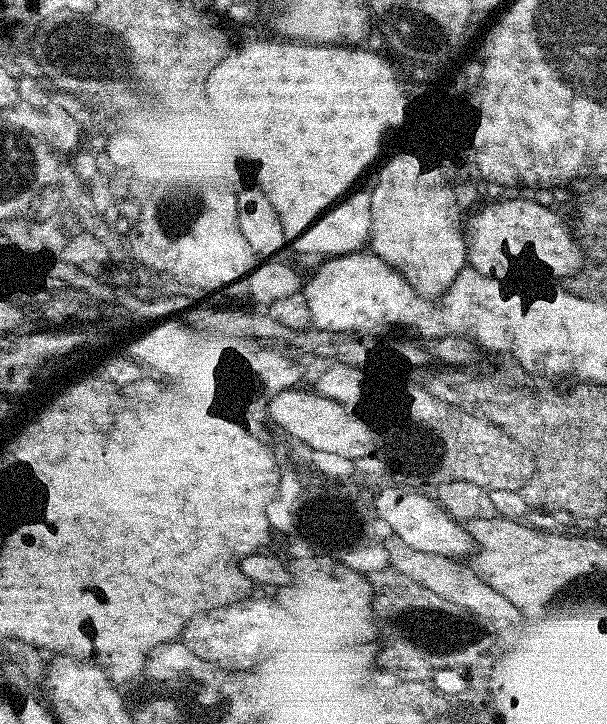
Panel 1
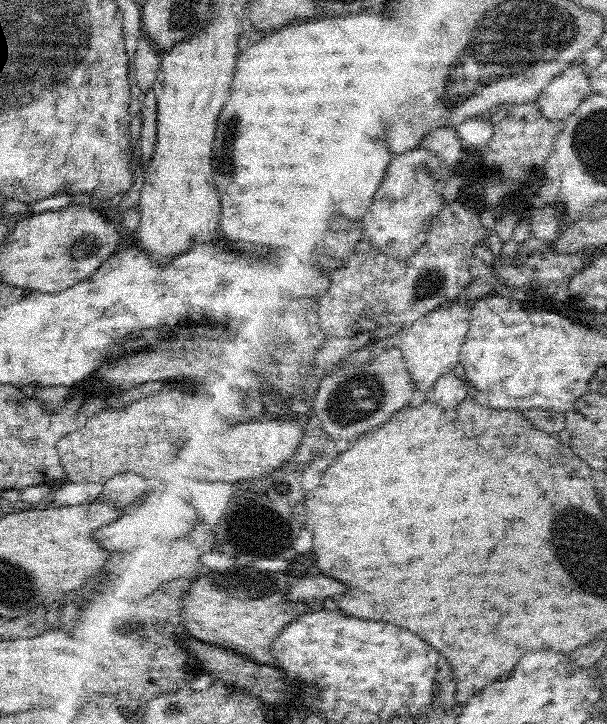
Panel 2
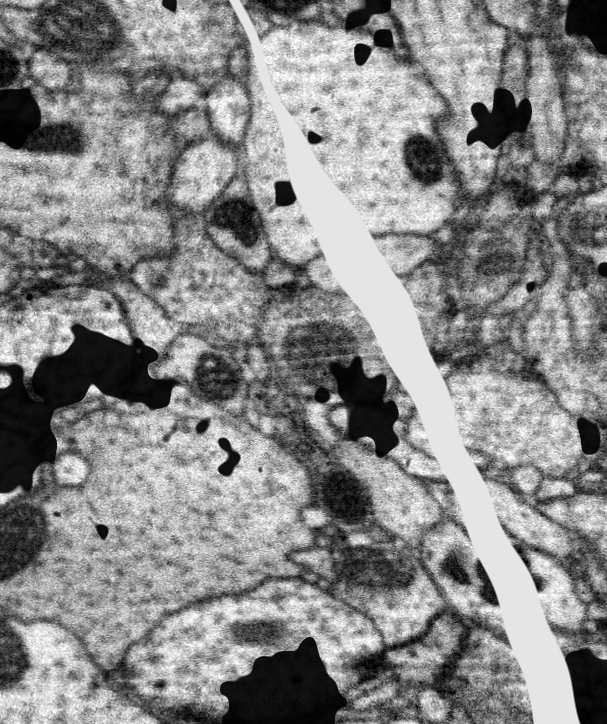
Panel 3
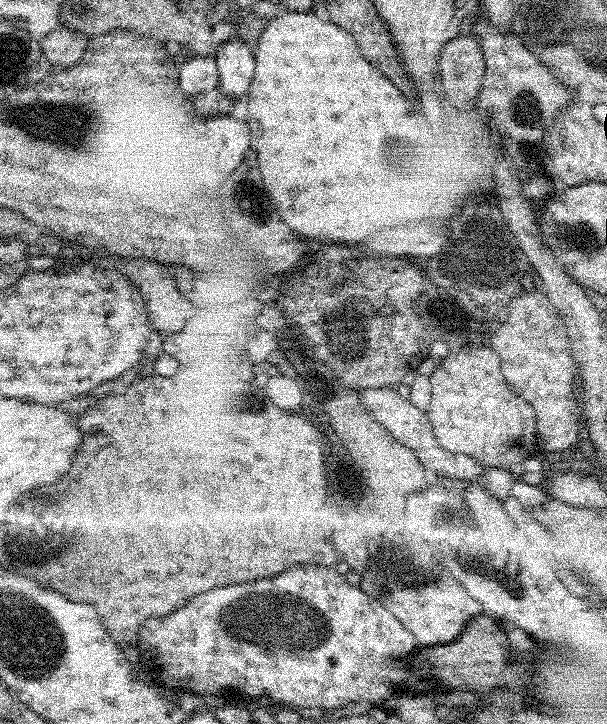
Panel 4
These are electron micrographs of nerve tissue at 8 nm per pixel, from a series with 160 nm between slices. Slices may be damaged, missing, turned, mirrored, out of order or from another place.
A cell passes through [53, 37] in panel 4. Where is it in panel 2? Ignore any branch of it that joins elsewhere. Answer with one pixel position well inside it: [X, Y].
[562, 95]

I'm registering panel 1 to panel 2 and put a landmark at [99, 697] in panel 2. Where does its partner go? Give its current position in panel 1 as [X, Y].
[487, 693]

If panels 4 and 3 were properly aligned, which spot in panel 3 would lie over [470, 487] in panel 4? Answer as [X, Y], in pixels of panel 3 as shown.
[504, 478]

